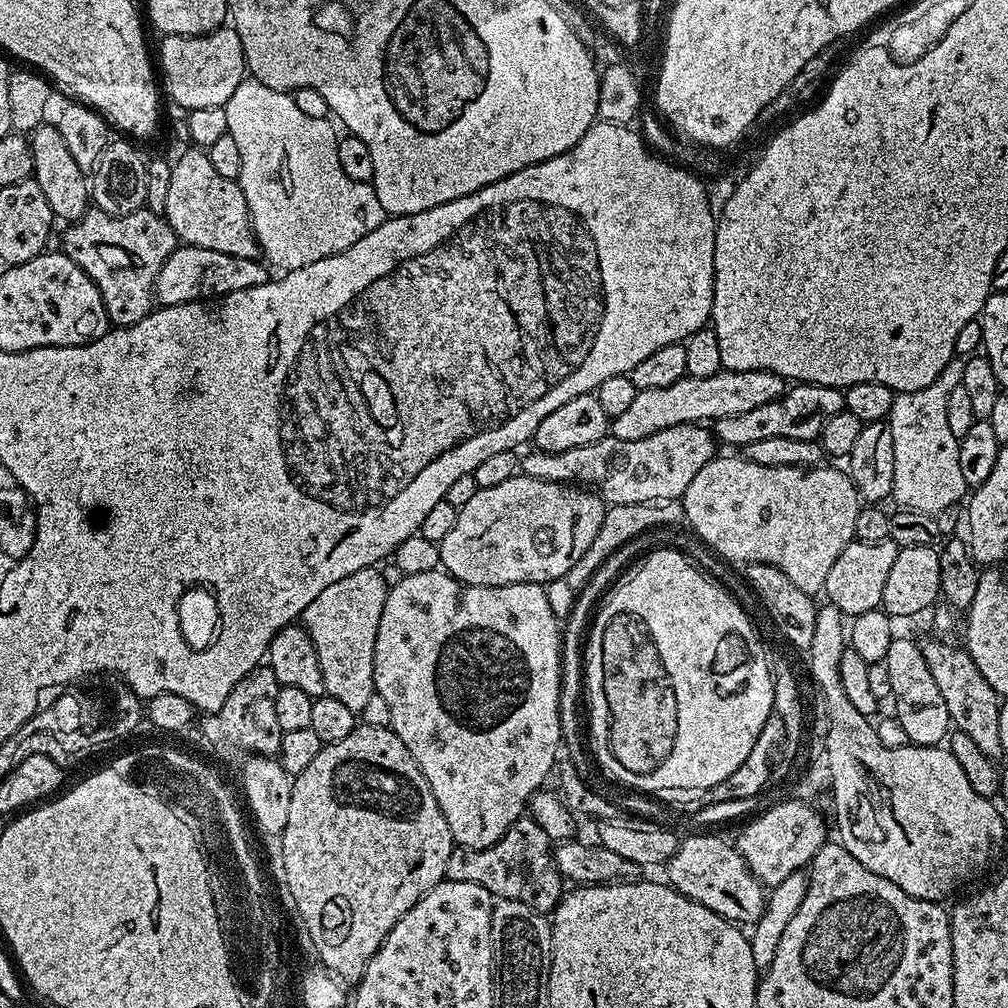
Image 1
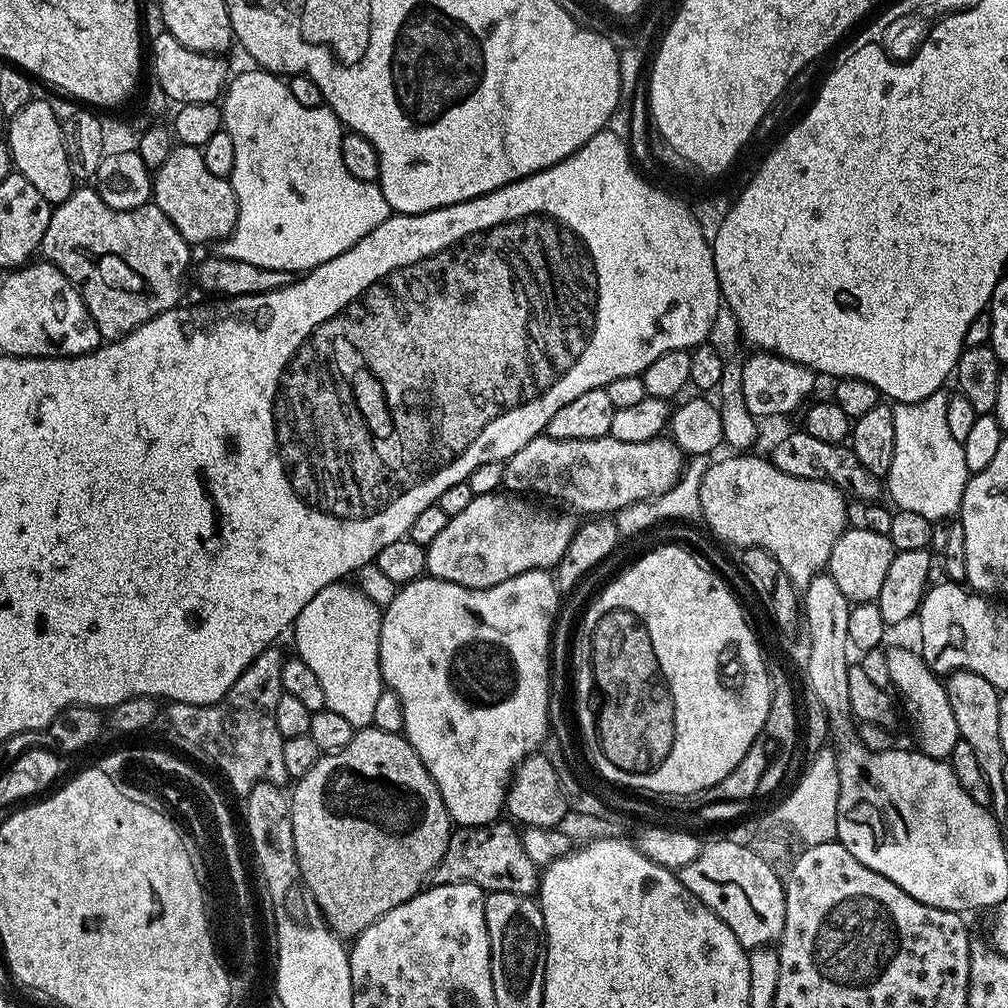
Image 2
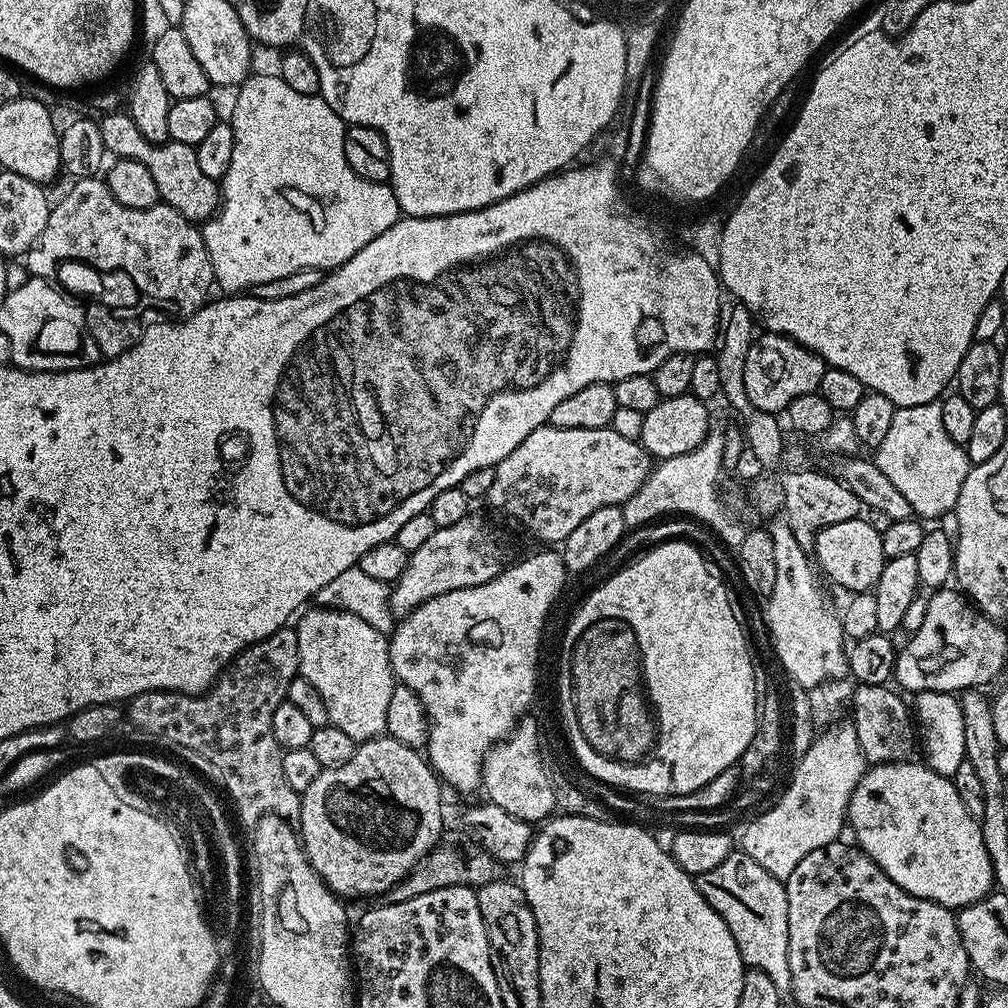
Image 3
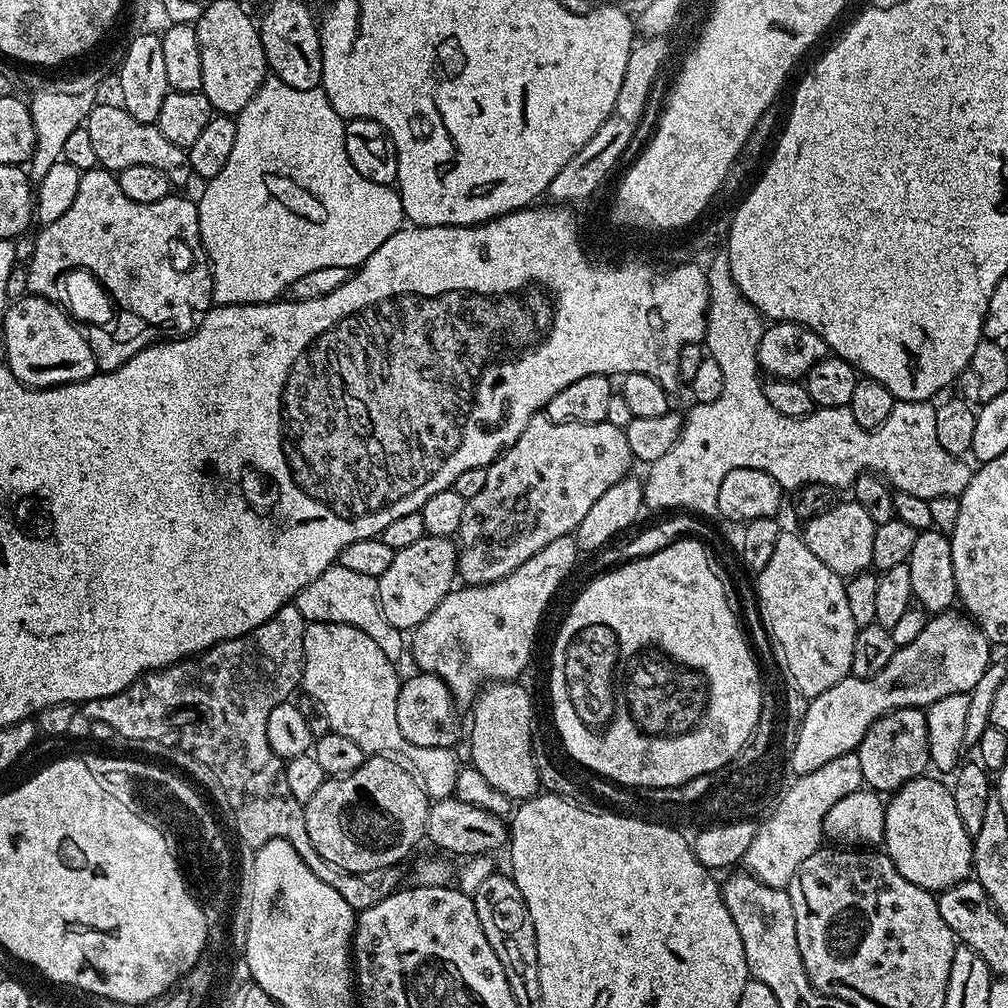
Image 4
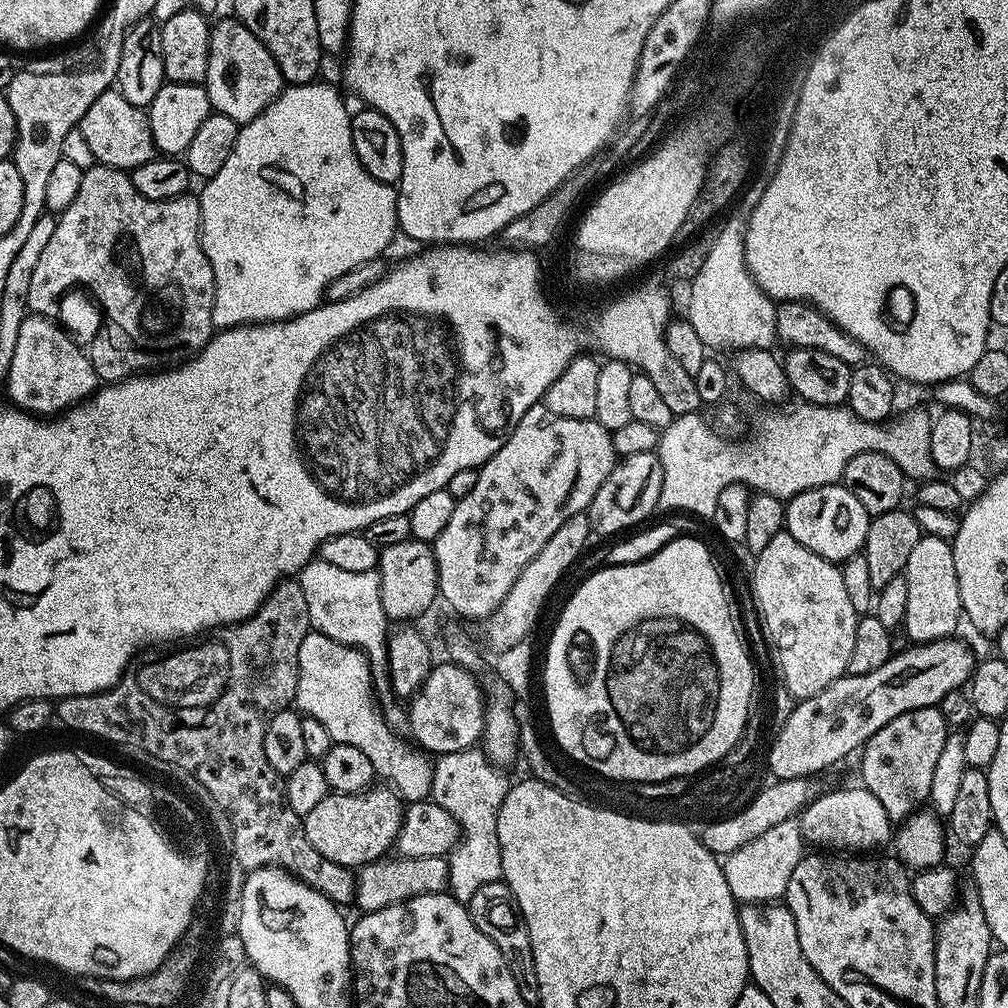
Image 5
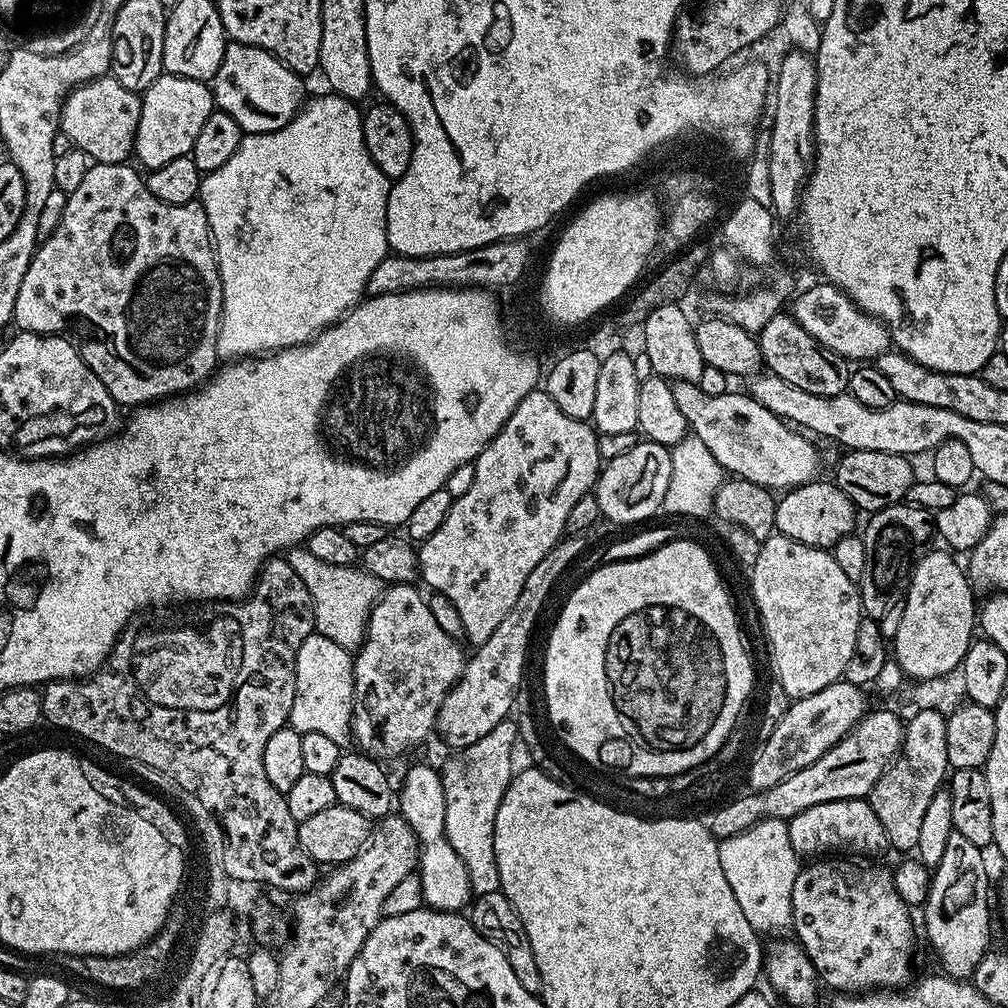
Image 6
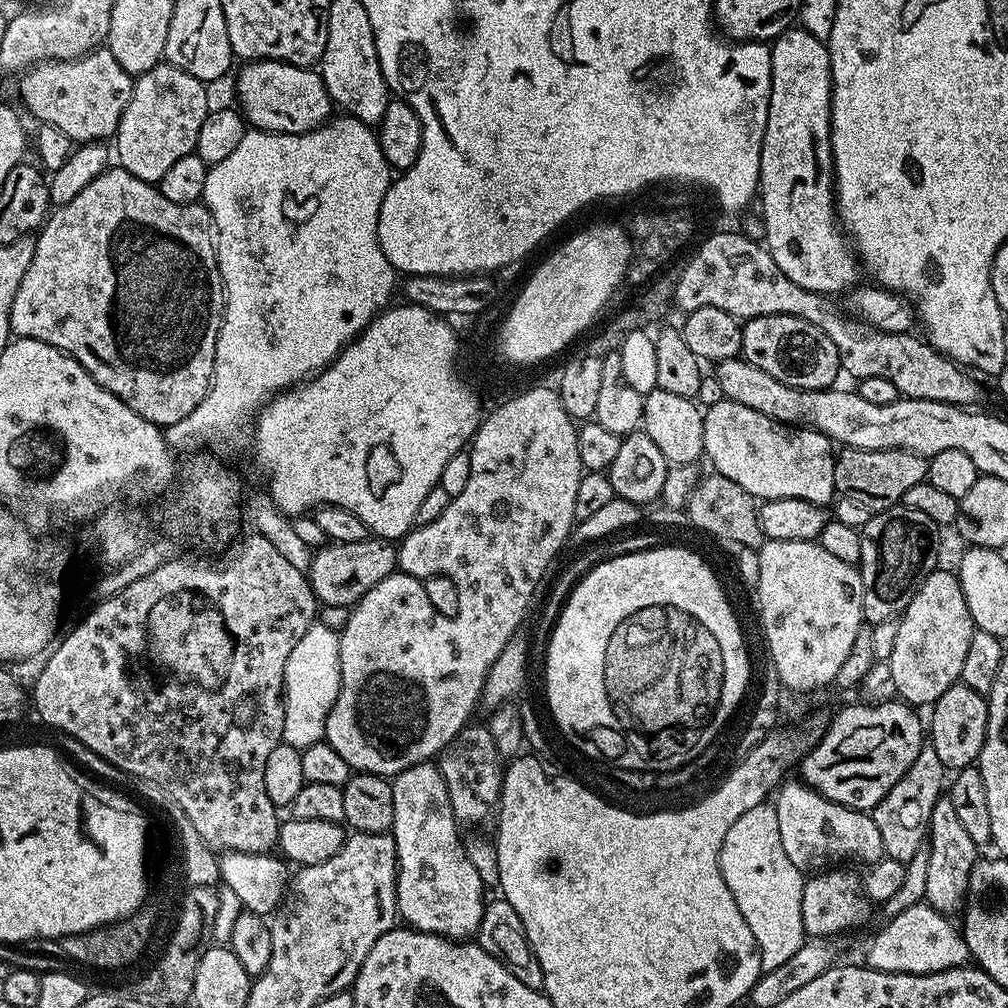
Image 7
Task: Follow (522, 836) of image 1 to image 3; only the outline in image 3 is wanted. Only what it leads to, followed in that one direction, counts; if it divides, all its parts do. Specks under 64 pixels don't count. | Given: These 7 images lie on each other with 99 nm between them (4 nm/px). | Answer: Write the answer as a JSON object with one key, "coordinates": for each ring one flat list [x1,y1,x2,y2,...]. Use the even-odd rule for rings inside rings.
{"coordinates":[[451,830,445,831,439,842,410,870,410,874,394,882,394,886,384,892,383,903,410,902,410,898,418,898,418,894,430,894,430,890,442,890,446,886,466,886,478,890,483,884,494,882,501,875,501,865,475,839,464,836]]}

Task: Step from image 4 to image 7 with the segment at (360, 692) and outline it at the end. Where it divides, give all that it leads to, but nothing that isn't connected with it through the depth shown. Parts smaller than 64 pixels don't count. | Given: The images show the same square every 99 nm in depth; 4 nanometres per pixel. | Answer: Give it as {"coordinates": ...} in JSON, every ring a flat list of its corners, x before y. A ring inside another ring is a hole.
{"coordinates":[[317,622,298,638,298,646,286,658,284,675,283,743,305,749,324,740,326,718,340,693,340,632,325,622]]}

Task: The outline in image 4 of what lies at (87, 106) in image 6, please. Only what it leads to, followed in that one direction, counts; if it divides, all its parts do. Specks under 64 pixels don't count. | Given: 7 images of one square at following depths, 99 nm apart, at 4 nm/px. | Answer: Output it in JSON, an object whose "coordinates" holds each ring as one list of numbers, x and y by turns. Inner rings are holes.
{"coordinates":[[96,103,90,110,86,127,94,145,97,165,113,174,119,174,126,166,154,166,170,177,176,186,186,183,190,177,187,151,174,146,174,142,170,142,155,124,138,122,138,118,130,115,119,103]]}

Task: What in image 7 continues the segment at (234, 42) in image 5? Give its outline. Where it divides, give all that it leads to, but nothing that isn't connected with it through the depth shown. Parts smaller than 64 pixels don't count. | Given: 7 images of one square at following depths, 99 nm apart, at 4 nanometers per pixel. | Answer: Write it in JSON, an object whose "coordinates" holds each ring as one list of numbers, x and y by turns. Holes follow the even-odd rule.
{"coordinates":[[254,60,243,67,240,73,235,73,236,96,240,99,239,107,245,121,253,129,302,134,327,124,333,115,334,105,319,71,283,64,280,60]]}

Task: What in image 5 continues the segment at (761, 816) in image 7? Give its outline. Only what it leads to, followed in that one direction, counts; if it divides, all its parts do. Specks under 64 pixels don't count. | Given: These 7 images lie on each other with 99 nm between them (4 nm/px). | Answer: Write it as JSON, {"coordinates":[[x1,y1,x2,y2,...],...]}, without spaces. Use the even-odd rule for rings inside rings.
{"coordinates":[[795,819,778,822,778,826,770,826,766,834,758,834,754,842,746,842,742,850,734,850,734,854,726,857,723,861,726,886,730,886,730,894,741,905,779,901,788,889,794,866,805,855,806,841,799,823]]}

